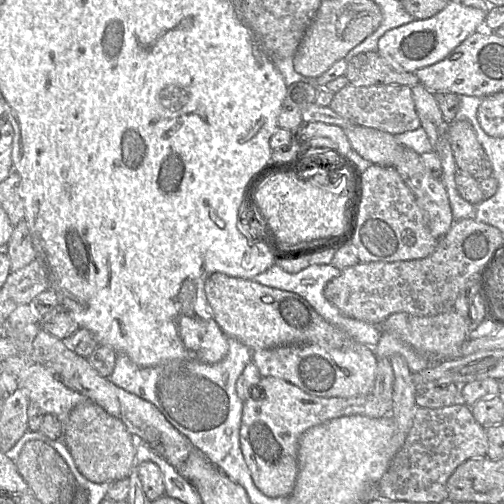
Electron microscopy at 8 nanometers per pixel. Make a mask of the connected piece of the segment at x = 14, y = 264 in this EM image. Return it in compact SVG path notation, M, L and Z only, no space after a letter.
M25 219L14 227L7 246L11 272L24 268L36 259L36 250Z

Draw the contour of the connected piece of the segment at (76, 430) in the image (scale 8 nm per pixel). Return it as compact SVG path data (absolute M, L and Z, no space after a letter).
M91 400L76 406L68 414L63 426L63 441L78 470L92 482L115 482L129 477L136 468L135 437L120 419Z

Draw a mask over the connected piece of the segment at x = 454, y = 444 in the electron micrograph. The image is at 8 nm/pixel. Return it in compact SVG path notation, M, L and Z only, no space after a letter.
M465 403L442 408L418 407L413 426L398 451L391 465L378 483L381 499L409 502L445 502L448 501L447 482L458 466L474 457L488 454L486 427L480 424L473 415L472 408Z

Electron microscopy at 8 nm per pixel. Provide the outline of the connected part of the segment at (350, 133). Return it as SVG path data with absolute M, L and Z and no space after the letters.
M354 126L344 130L353 150L362 158L381 166L395 167L401 160L404 146L390 133Z

